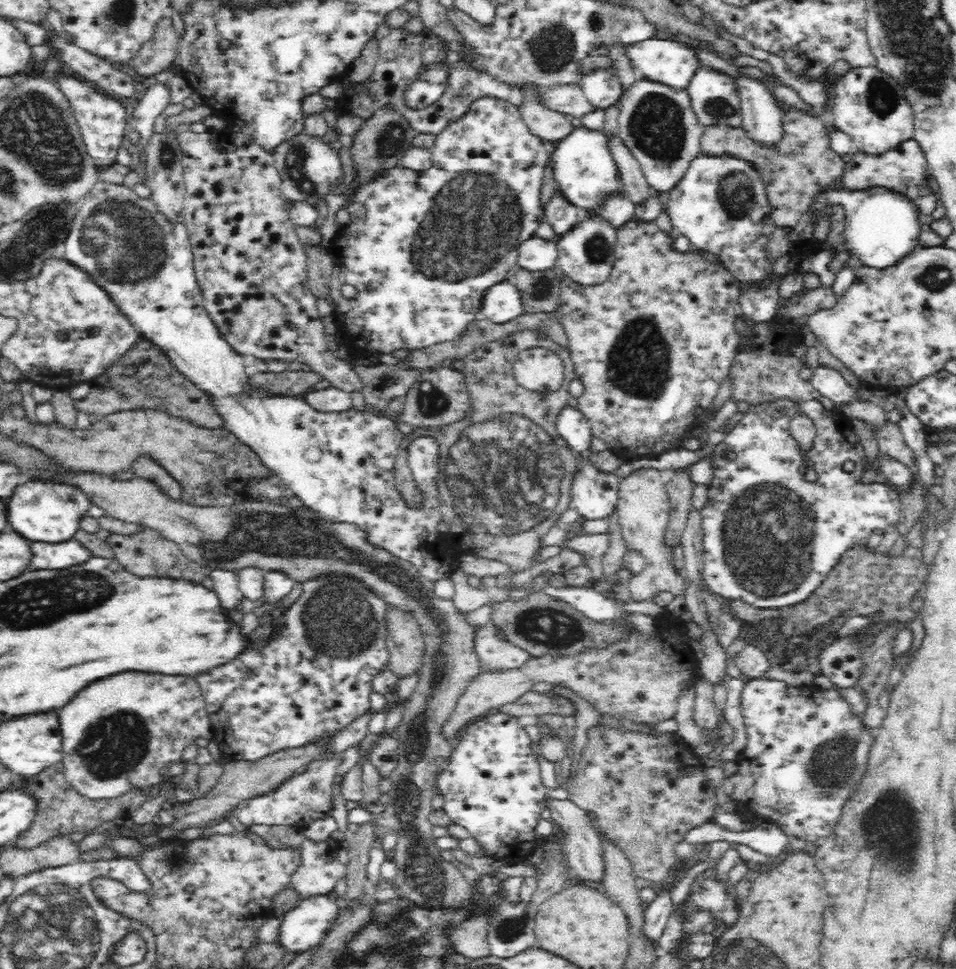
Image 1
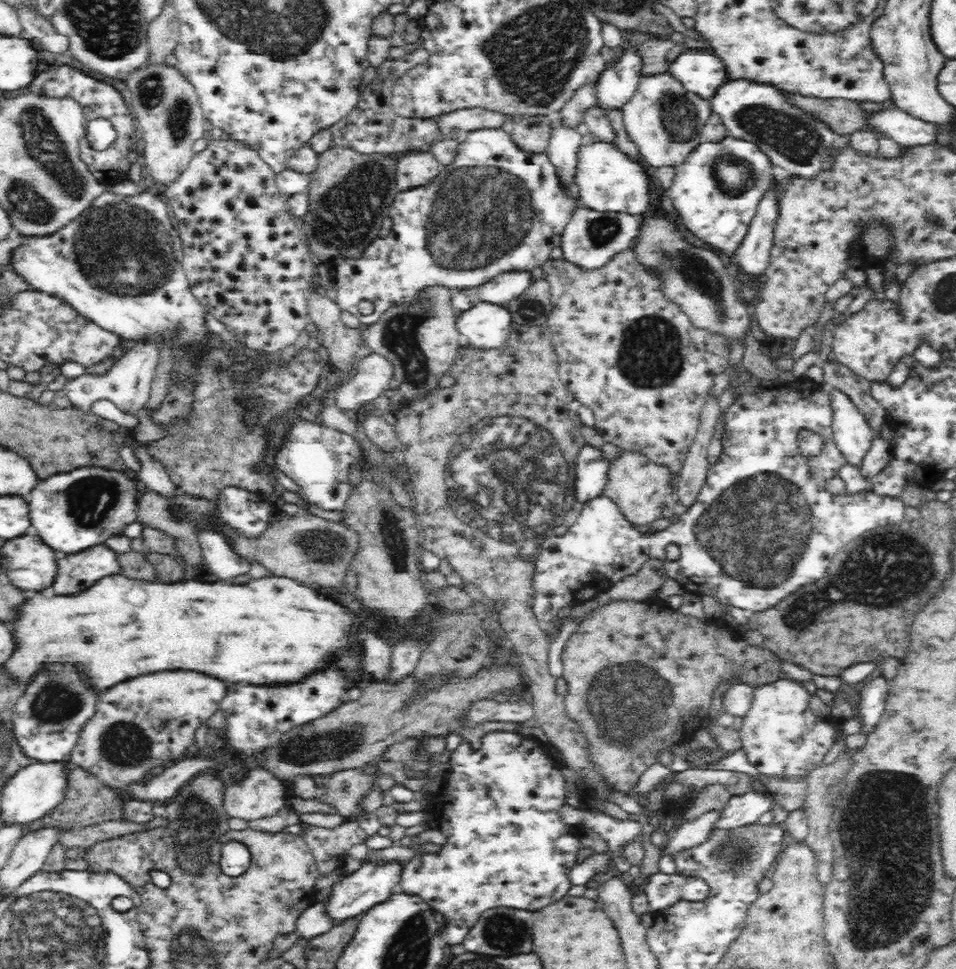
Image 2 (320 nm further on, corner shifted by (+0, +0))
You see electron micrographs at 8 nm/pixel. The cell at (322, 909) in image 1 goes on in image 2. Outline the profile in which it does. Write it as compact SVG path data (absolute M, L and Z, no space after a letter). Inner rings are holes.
M392 861L387 865L364 863L357 871L342 875L341 880L335 882L324 896L322 903L326 906L324 908L326 916L332 918L334 924L339 924L379 903L384 903L396 889L400 880L400 868L401 863L397 861Z

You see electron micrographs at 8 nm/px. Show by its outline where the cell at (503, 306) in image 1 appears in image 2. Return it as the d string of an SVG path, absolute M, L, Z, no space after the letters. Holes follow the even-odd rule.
M481 298L468 310L460 311L457 314L457 330L466 335L470 345L479 348L500 347L511 333L513 316L506 304L498 304Z

